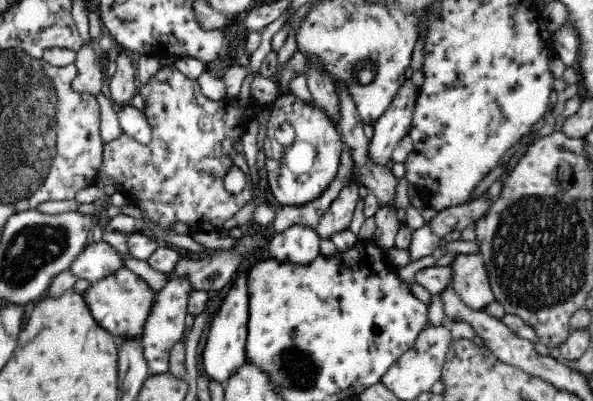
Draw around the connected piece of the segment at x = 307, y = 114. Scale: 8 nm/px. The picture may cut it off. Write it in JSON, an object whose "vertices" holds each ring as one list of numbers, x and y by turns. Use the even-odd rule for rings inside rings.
{"vertices":[[281,93,268,108,270,119,266,125,263,151,272,195,282,205,300,205,315,200,335,178,343,156,344,141,336,121,323,106,316,102,306,103,294,94],[284,123,294,127,295,137,291,145,281,145,274,136,276,129]]}

